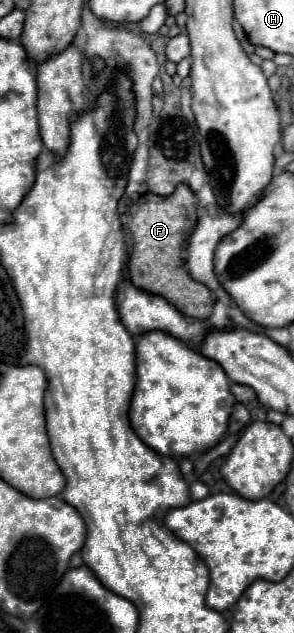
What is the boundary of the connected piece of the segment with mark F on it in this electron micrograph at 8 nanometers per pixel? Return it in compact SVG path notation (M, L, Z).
M177 185L177 189L167 197L155 193L143 195L137 203L137 211L133 213L127 225L129 235L133 239L133 249L129 257L129 279L135 287L165 297L185 317L207 321L213 313L211 291L203 283L191 279L191 275L183 269L181 261L183 245L193 225L195 195L187 185Z

